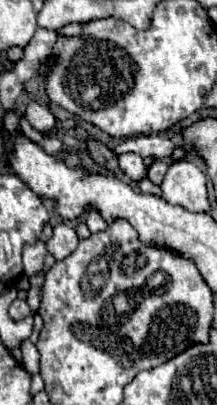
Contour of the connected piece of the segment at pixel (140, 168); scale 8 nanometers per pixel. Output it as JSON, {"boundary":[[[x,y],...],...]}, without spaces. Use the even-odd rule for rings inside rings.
{"boundary":[[[119,154],[118,155],[118,164],[120,170],[124,174],[129,174],[129,178],[137,182],[145,176],[145,164],[143,164],[143,158],[139,154]]]}

